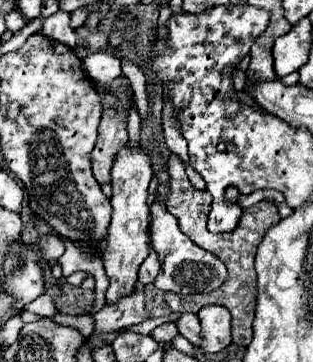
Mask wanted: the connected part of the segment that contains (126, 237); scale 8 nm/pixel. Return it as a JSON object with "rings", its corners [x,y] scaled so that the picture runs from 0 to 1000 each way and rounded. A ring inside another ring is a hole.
{"rings":[[[387,412],[387,423],[367,439],[361,456],[361,544],[355,544],[355,566],[361,566],[361,599],[355,599],[355,622],[348,622],[348,655],[342,655],[342,682],[329,693],[329,727],[335,727],[335,749],[342,765],[355,776],[348,798],[342,798],[342,837],[361,837],[412,809],[425,809],[431,798],[431,776],[438,776],[438,749],[450,721],[470,710],[470,671],[476,671],[476,649],[470,649],[470,622],[476,622],[476,572],[470,572],[470,517],[476,500],[489,494],[489,472],[482,472],[482,434],[463,412]]]}

